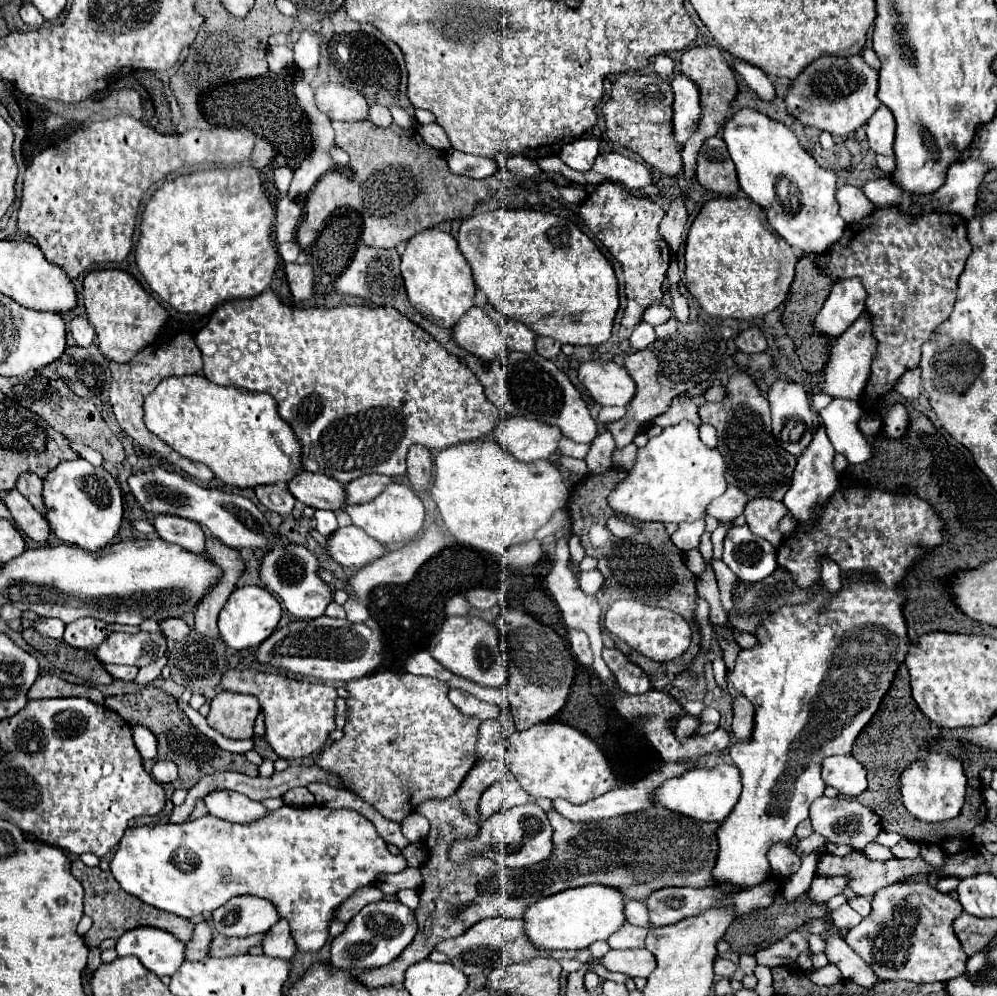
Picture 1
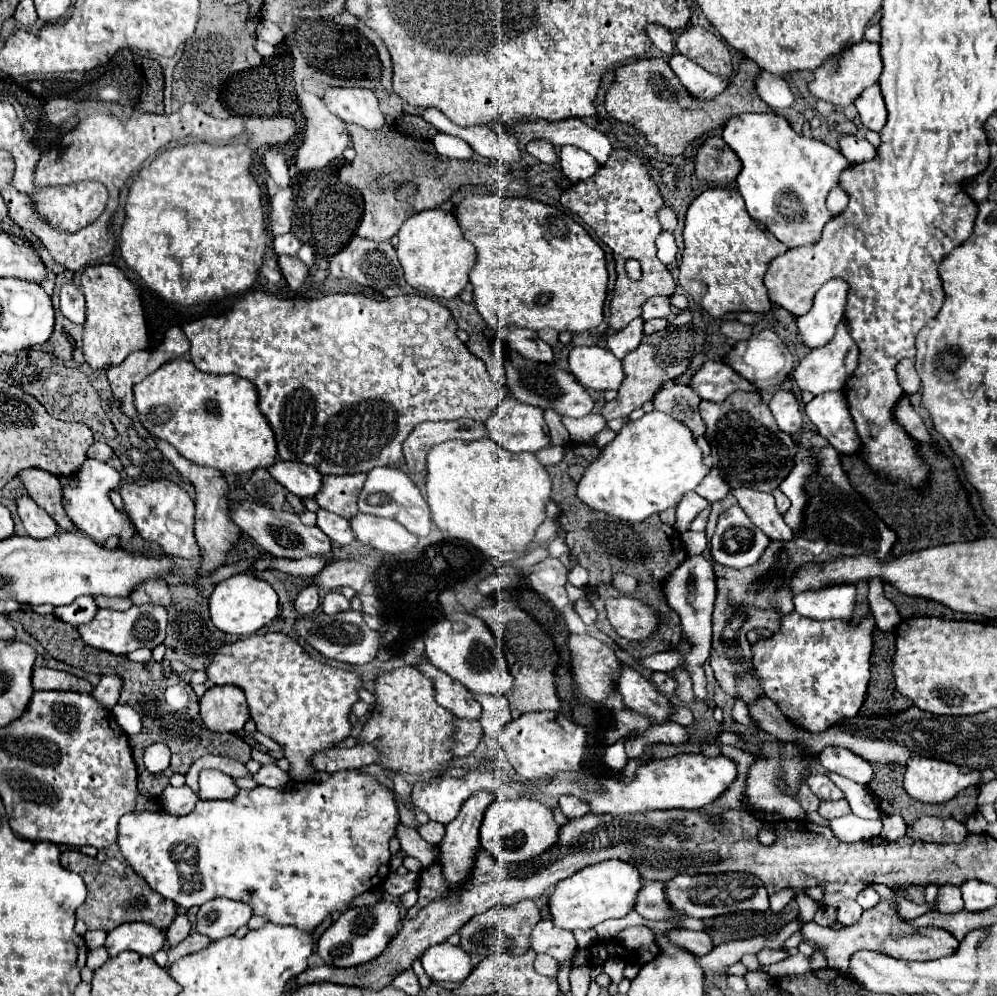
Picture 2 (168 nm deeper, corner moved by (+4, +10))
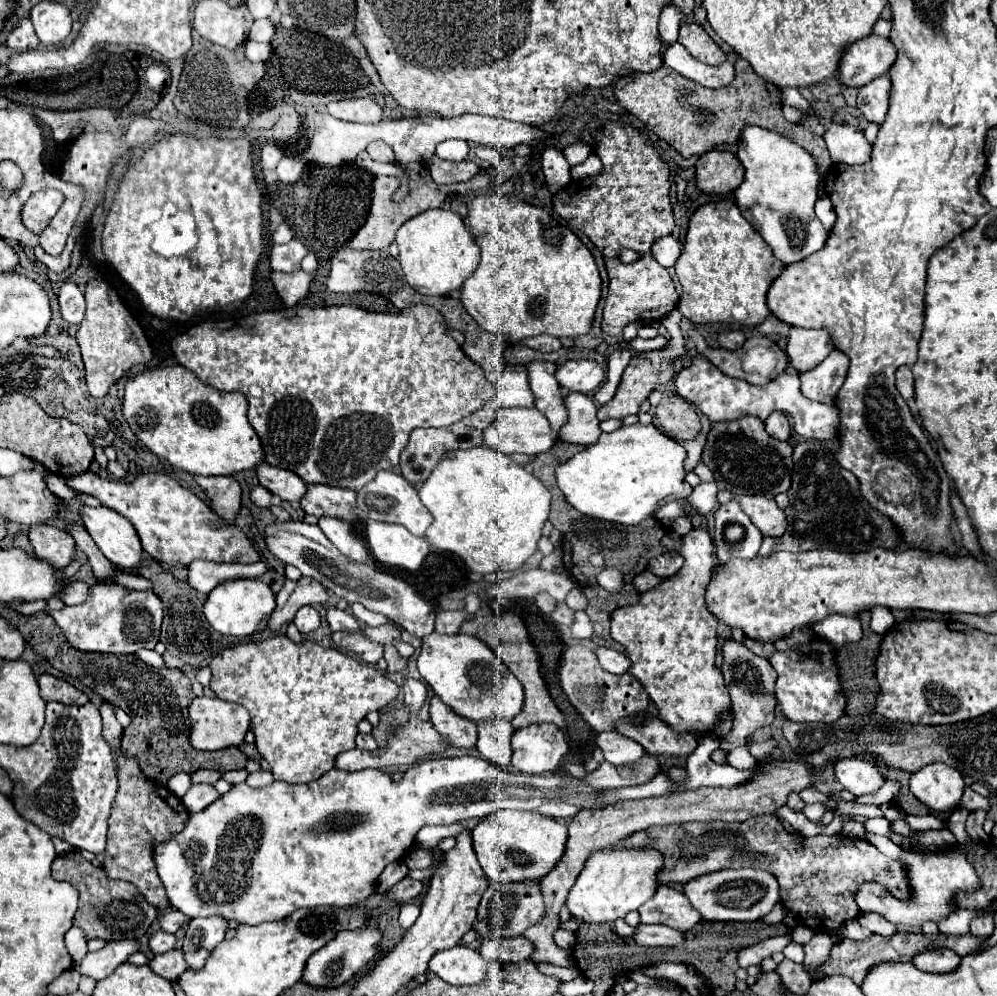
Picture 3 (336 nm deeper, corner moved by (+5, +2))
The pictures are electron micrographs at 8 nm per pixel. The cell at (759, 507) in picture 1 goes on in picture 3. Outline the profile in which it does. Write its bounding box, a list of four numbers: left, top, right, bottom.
[739,495,787,537]

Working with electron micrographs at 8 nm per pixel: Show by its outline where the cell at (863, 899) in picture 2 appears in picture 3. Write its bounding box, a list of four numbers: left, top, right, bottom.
[855,807,981,927]

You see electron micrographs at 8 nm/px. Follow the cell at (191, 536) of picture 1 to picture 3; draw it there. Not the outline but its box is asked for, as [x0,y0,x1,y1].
[65,471,261,565]

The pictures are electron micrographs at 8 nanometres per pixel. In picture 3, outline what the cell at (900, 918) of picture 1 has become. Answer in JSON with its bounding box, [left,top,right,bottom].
[913,949,961,973]

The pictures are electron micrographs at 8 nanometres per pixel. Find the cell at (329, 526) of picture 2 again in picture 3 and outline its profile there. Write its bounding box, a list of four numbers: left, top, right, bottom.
[319,517,369,563]

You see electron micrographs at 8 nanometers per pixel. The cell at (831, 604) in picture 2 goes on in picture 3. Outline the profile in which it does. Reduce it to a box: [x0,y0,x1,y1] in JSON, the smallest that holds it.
[813,615,863,651]

